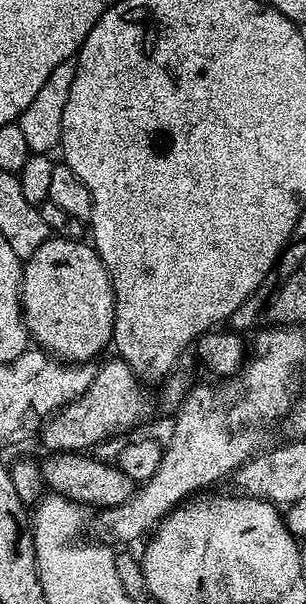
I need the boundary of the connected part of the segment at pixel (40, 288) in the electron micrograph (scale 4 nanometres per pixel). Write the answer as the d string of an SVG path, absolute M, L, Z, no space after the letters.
M51 236L22 263L23 317L34 345L60 360L70 360L75 364L90 363L95 360L91 358L97 357L106 346L110 347L113 342L111 333L115 327L115 293L111 277L94 245L87 243L86 246L85 243L74 238Z

